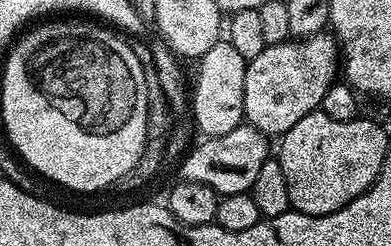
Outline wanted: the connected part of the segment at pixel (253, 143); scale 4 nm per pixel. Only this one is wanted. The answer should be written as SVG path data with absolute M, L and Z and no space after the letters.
M246 123L238 125L229 135L209 137L200 140L200 145L183 161L182 180L205 183L220 195L237 195L253 187L253 179L261 172L261 167L272 156L273 149L267 146L268 134Z

